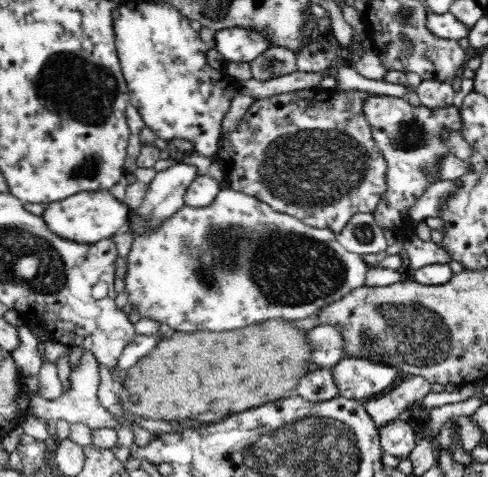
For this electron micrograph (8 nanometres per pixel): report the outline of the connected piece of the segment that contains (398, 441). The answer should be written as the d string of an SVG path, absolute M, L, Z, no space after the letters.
M404 417L383 426L379 430L382 451L397 459L408 459L417 446L417 434Z

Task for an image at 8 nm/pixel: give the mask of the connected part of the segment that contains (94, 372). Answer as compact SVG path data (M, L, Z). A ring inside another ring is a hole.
M85 349L78 362L79 364L76 367L71 368L70 388L67 392L63 392L62 395L55 399L42 399L42 397L38 397L34 393L25 392L19 398L19 405L25 408L27 414L32 413L34 416L39 416L41 419L44 418L50 423L66 421L71 425L81 422L86 424L91 432L96 429L118 430L122 426L126 426L126 424L124 425L118 420L116 415L108 411L103 405L100 405L100 401L98 401L96 394L101 381L99 362L90 354L90 350Z

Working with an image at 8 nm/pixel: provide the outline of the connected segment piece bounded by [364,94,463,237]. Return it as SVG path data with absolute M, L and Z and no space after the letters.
M375 94L369 99L370 100L366 102L366 106L364 106L364 114L372 127L377 148L380 149L380 153L384 155L384 161L386 161L386 190L382 192L380 202L378 202L376 208L372 210L372 214L382 230L392 231L401 237L402 234L407 232L408 228L414 228L418 222L422 222L422 220L416 221L412 219L410 209L432 184L443 180L439 171L439 164L445 157L454 155L454 153L450 151L446 141L442 138L442 134L456 131L463 137L463 122L460 108L453 105L430 109L422 104L420 106L412 106L412 104L407 102L406 98Z

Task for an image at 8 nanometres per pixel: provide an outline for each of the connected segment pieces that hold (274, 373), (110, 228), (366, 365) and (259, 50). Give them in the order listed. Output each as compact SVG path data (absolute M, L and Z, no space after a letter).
M286 320L218 334L176 331L126 370L127 380L115 388L117 402L124 411L141 419L206 417L216 421L294 394L303 377L320 369L313 365L310 350L306 332L294 330Z
M109 190L82 191L64 200L50 203L43 210L48 228L59 237L86 244L112 239L119 228L129 224L132 214L124 201L116 199Z
M354 357L340 359L330 370L338 396L362 402L381 395L399 376L390 366Z
M232 27L216 31L215 49L225 62L252 62L272 46L271 38L257 28Z

